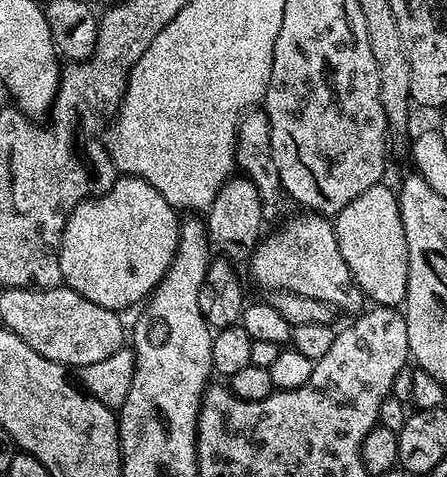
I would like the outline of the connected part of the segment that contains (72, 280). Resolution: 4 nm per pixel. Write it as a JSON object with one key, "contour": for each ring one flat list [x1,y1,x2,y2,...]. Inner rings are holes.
{"contour":[[117,176,108,193,90,197,68,216,60,236,63,284,90,303,117,311,139,306,166,275,180,238,177,210,140,177]]}

